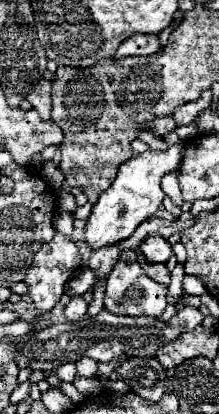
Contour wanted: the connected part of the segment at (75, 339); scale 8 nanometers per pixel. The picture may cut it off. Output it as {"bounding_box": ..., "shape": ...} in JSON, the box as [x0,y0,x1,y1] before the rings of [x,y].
{"bounding_box":[17,308,203,372],"shape":[[[181,308],[171,320],[163,322],[159,318],[133,318],[133,316],[117,316],[111,312],[101,310],[93,318],[85,318],[75,324],[53,324],[43,330],[37,330],[29,342],[23,346],[23,350],[17,354],[19,368],[31,366],[33,370],[51,372],[57,366],[65,362],[77,362],[83,356],[89,356],[97,362],[109,362],[123,356],[141,356],[149,358],[155,356],[155,352],[177,340],[181,332],[193,330],[197,324],[201,324],[203,314],[197,308]]]}

